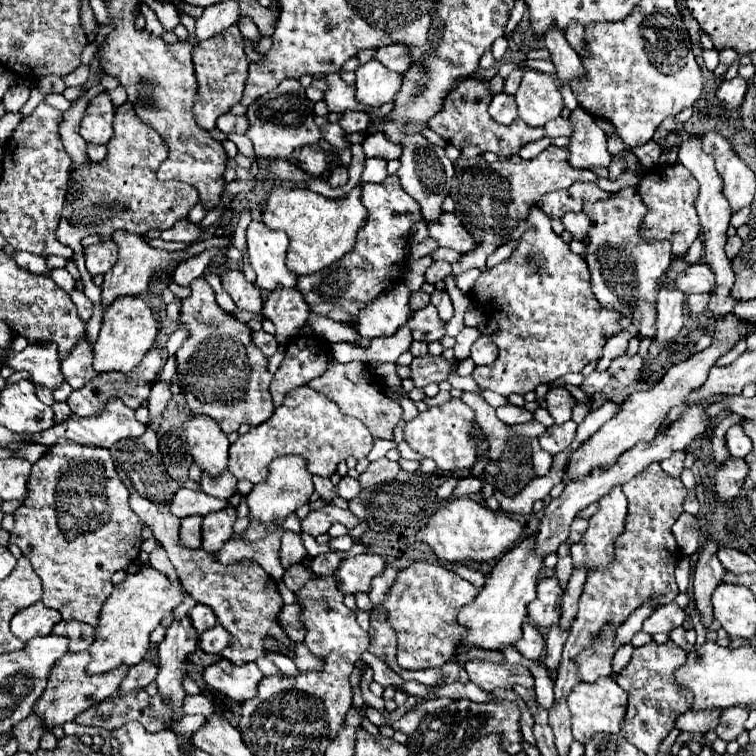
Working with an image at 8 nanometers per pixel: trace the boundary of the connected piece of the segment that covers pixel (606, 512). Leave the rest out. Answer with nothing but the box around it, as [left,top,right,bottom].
[570,487,626,571]

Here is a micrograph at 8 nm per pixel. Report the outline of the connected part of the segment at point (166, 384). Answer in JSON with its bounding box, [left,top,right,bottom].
[148,379,172,419]

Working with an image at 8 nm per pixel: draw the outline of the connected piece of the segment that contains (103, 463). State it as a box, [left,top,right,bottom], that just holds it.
[10,439,144,627]

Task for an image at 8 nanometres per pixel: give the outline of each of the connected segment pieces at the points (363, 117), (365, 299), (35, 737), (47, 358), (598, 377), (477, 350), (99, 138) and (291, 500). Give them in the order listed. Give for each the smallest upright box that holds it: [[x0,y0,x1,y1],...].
[[340,111,372,133],[296,175,422,327],[12,713,46,753],[6,345,64,391],[582,371,610,395],[472,335,498,365],[80,93,114,145],[244,455,314,541]]

